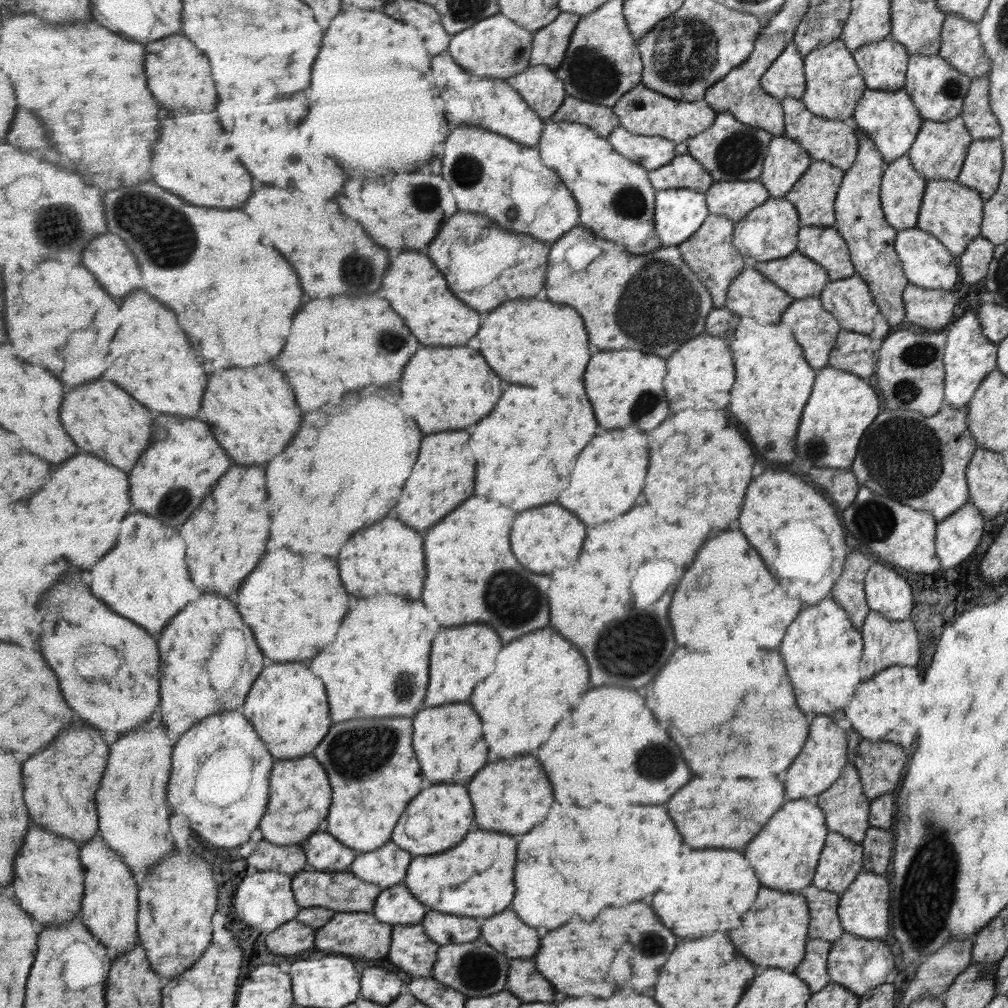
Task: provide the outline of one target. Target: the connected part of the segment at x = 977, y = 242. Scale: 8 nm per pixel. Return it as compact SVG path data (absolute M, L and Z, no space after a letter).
M981 235L967 243L965 250L956 259L958 274L963 282L974 284L984 278L993 258L993 245Z

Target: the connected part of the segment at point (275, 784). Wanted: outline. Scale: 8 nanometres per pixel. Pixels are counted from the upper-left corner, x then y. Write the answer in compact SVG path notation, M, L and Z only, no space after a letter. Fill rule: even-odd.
M313 756L299 758L299 760L277 759L275 768L273 768L273 776L271 776L271 802L261 822L261 830L265 832L265 838L281 846L297 845L297 842L301 844L303 840L309 838L309 834L317 832L319 828L317 824L327 818L329 808L331 808L331 798L333 798L333 790L329 784L329 776L325 768ZM309 810L315 810L319 814L317 822L313 822L315 818L303 816L303 812L309 812ZM301 826L309 826L309 828L301 828Z

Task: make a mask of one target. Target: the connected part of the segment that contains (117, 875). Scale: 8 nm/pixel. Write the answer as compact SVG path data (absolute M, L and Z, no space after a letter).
M93 840L85 844L81 850L81 862L84 863L86 874L81 919L109 947L114 958L123 955L140 940L140 880L133 869L125 864L121 853L113 852L113 848L105 840Z

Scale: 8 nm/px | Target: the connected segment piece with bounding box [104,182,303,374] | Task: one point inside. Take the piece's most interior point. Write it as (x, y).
(237, 304)

